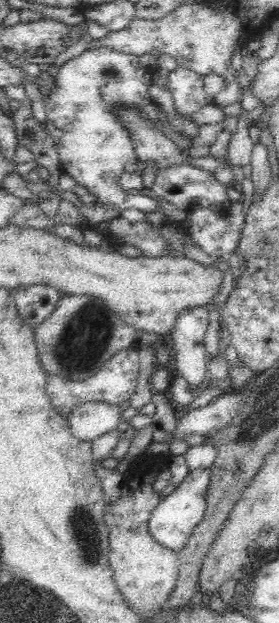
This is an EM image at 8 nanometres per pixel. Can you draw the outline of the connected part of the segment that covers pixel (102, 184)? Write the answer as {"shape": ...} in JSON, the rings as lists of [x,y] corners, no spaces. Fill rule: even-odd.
{"shape":[[[110,48],[85,50],[78,57],[66,61],[56,71],[54,91],[50,93],[46,100],[45,111],[46,118],[44,127],[54,140],[57,152],[59,153],[59,162],[61,171],[69,175],[76,181],[78,186],[86,188],[88,194],[93,195],[96,204],[107,205],[118,211],[126,209],[138,209],[144,213],[158,213],[162,207],[156,198],[151,196],[134,196],[126,191],[120,184],[120,177],[124,173],[124,165],[128,162],[135,162],[137,155],[133,146],[130,134],[120,125],[117,117],[113,116],[111,107],[116,103],[130,104],[138,106],[138,110],[146,116],[150,116],[154,123],[157,117],[165,117],[165,113],[158,113],[158,104],[153,100],[148,92],[148,87],[152,86],[150,77],[152,70],[142,66],[140,59],[130,53],[119,53]]]}

